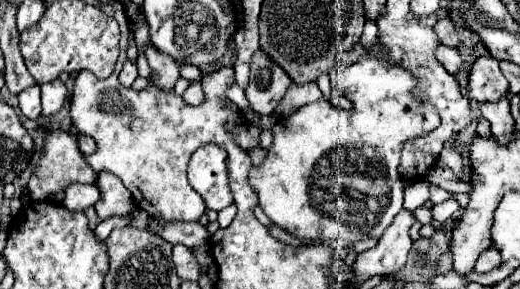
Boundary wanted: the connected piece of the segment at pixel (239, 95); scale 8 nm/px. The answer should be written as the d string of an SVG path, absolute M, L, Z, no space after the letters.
M233 81L231 87L227 89L227 97L229 97L237 107L247 107L247 109L249 109L249 101L245 99L245 91L243 91L235 81Z

